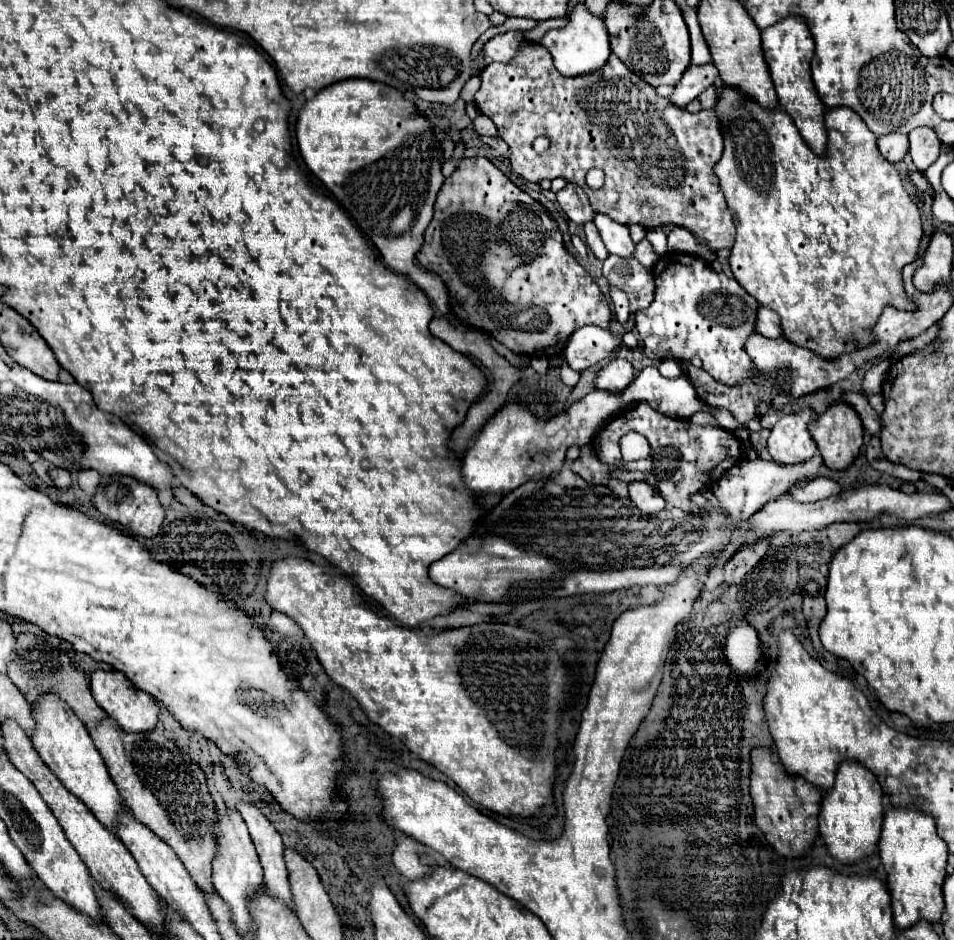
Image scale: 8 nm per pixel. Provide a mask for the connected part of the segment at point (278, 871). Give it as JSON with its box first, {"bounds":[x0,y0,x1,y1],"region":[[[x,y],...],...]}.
{"bounds":[236,801,292,909],"region":[[[238,801],[236,809],[240,811],[244,823],[248,825],[250,837],[256,845],[262,869],[264,869],[264,885],[272,895],[286,901],[292,909],[292,893],[288,883],[288,871],[284,863],[284,843],[280,833],[274,829],[274,825],[262,815],[262,811],[256,805]]]}

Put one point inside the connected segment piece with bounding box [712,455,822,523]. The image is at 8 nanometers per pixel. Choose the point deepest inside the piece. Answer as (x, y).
(741, 491)

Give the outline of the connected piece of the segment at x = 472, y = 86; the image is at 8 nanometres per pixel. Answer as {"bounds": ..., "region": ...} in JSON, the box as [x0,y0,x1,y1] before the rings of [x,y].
{"bounds":[460,75,481,103],"region":[[[478,75],[472,76],[464,85],[460,98],[463,99],[466,103],[474,102],[474,95],[480,88],[481,81]]]}

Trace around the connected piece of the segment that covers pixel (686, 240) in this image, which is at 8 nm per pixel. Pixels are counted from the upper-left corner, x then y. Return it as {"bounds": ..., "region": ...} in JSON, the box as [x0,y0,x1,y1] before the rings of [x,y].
{"bounds":[668,227,716,261],"region":[[[674,227],[668,233],[668,251],[680,251],[680,253],[690,253],[690,255],[698,255],[706,261],[716,261],[716,253],[698,245],[694,235],[688,229],[682,227]]]}

